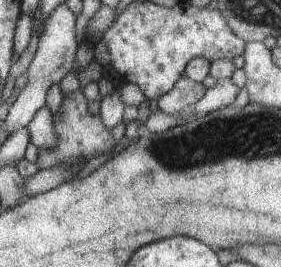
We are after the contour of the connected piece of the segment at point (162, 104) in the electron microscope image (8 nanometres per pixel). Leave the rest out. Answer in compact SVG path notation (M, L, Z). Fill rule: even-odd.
M181 75L165 94L155 100L153 106L163 114L174 115L183 107L197 102L206 90L202 83L196 83Z

